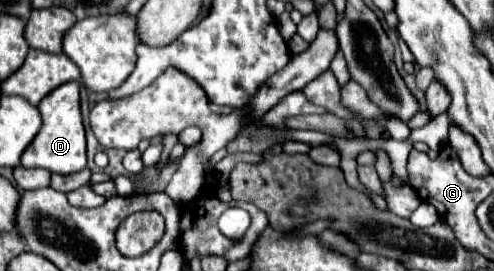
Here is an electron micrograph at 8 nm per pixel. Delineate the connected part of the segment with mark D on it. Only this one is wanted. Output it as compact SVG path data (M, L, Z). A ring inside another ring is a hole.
M69 81L65 85L59 85L39 103L39 111L43 115L43 127L37 133L37 137L31 141L31 145L25 149L21 165L41 167L61 175L85 169L87 157L85 157L85 129L81 123L81 109L79 109L79 81L73 83Z

